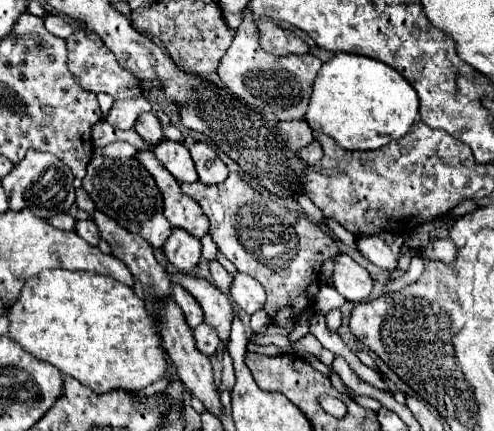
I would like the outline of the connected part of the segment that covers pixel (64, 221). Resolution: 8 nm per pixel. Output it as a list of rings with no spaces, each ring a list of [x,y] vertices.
[[[62,213],[62,215],[54,215],[54,219],[48,219],[54,227],[58,229],[64,229],[64,231],[72,231],[74,225],[76,225],[76,219],[68,213]]]

